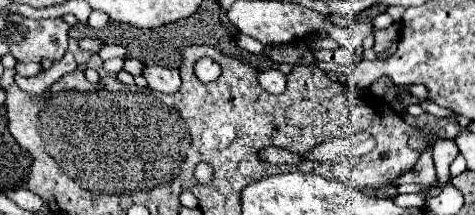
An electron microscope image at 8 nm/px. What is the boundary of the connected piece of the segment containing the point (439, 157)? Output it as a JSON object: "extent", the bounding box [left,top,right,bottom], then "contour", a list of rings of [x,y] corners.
{"extent":[431,139,459,189],"contour":[[[439,139],[439,141],[435,141],[435,145],[431,149],[433,149],[434,167],[437,169],[437,183],[435,183],[435,187],[443,189],[451,181],[449,165],[457,157],[459,149],[457,149],[457,143],[453,139]]]}

